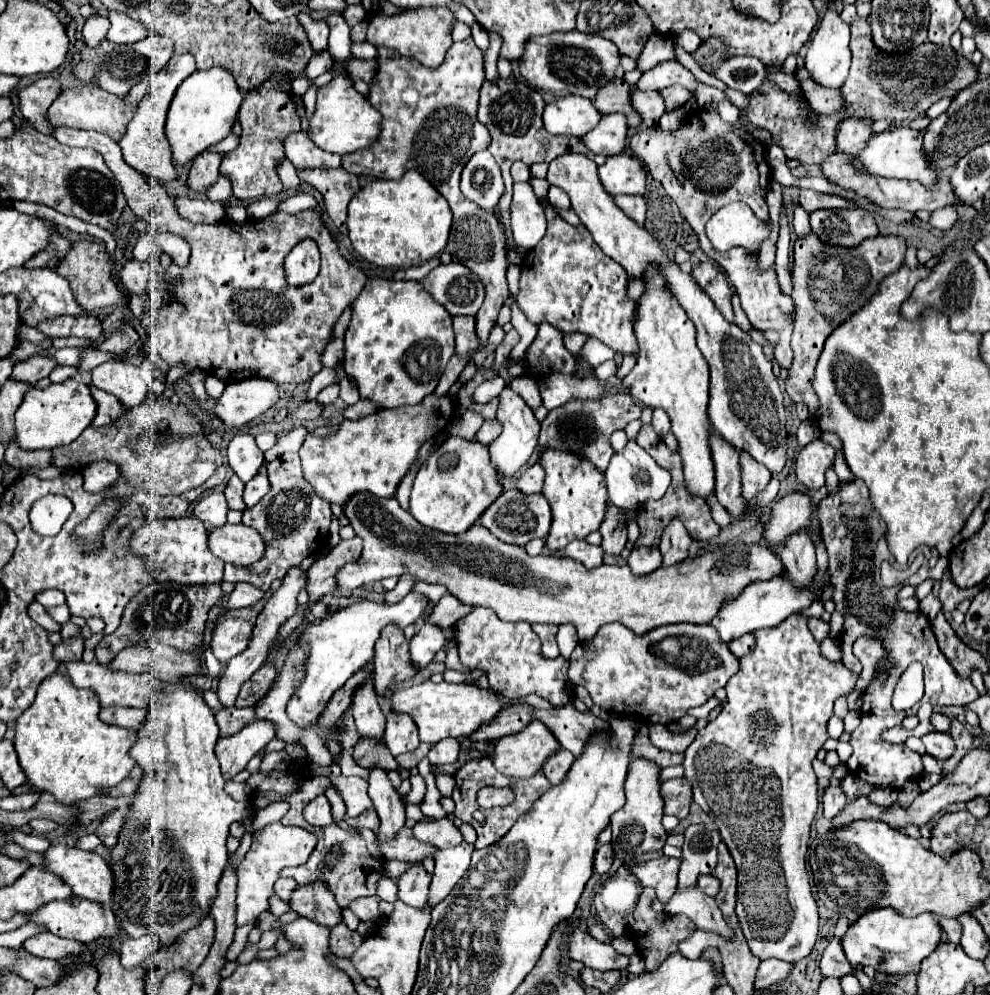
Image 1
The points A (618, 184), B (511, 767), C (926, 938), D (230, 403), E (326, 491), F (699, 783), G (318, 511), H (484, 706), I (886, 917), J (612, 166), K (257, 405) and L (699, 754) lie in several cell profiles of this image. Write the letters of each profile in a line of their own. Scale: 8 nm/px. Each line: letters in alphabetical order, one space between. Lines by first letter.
A J
B
C I
D K
E
F L
G
H

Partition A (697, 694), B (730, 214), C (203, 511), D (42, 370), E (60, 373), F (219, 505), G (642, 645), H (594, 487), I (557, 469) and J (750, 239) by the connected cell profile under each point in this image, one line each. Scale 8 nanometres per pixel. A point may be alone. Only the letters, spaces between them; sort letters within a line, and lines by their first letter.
A G
B J
C F
D
E
H I

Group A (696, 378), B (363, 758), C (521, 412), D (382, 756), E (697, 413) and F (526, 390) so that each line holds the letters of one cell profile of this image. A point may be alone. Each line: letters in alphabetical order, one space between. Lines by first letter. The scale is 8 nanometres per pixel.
A E
B D
C
F

